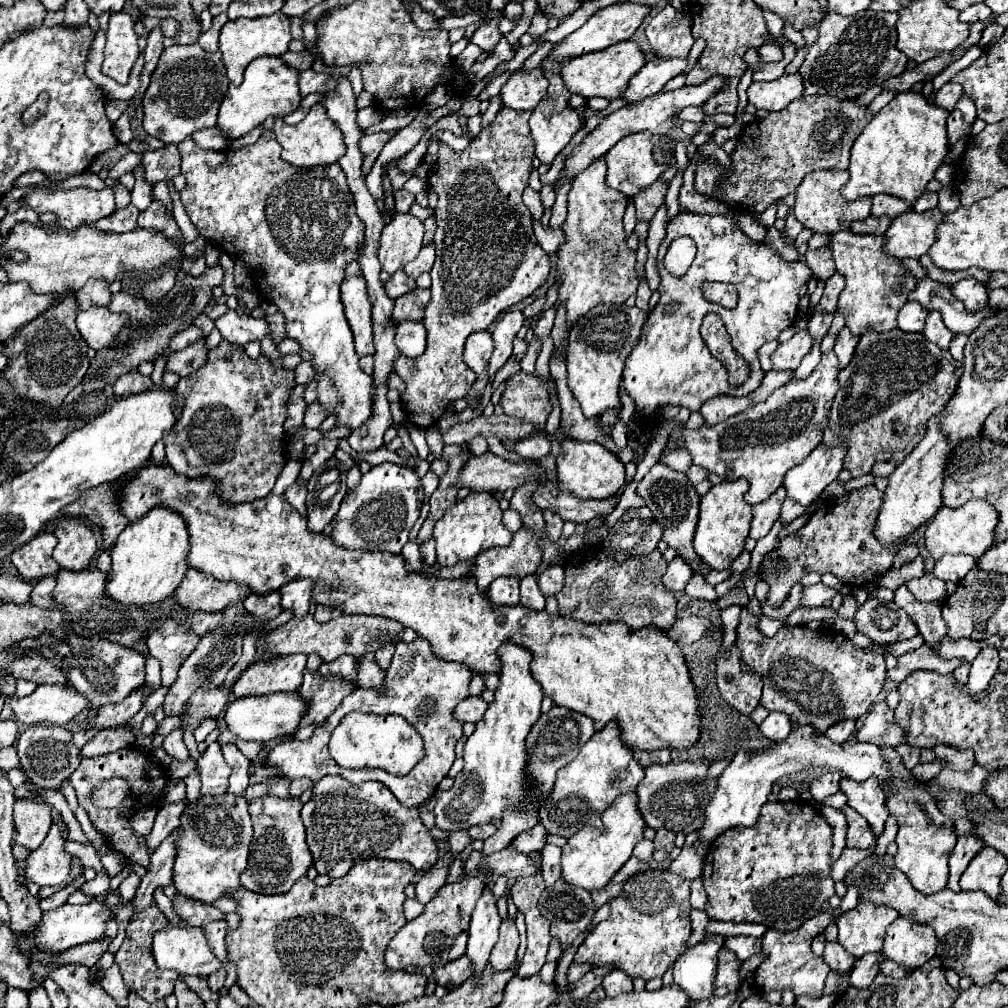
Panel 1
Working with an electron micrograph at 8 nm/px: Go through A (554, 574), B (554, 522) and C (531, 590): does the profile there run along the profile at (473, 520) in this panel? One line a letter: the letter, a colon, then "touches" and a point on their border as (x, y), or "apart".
A: apart
B: apart
C: apart

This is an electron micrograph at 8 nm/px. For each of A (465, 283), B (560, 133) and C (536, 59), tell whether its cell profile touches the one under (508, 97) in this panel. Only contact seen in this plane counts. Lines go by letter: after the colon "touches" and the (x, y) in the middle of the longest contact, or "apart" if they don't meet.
A: touches (515, 109)
B: touches (546, 90)
C: touches (529, 71)

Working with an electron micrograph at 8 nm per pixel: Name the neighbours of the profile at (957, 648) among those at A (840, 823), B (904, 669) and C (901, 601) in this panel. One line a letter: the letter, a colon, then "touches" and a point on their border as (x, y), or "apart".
A: apart
B: touches (943, 658)
C: touches (940, 641)

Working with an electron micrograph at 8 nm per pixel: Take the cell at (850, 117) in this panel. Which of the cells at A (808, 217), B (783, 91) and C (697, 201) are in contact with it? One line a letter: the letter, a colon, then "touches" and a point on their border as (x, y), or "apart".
A: touches (811, 172)
B: touches (788, 105)
C: touches (702, 193)

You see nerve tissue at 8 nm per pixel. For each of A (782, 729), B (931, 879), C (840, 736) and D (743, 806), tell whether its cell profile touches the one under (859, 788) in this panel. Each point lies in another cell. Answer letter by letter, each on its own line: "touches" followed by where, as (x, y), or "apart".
A: apart
B: touches (885, 806)
C: apart
D: touches (864, 779)

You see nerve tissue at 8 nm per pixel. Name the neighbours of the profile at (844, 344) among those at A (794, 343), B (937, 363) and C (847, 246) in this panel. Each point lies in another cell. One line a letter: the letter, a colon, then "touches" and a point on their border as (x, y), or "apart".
A: apart
B: touches (852, 355)
C: touches (850, 331)

